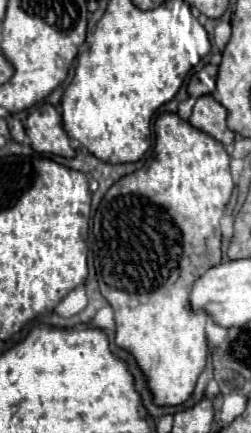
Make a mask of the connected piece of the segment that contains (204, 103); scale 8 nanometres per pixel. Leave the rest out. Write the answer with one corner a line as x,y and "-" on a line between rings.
200,96
194,104
190,124
210,136
214,136
224,146
234,142
234,132
226,124
228,110
216,102
212,96

